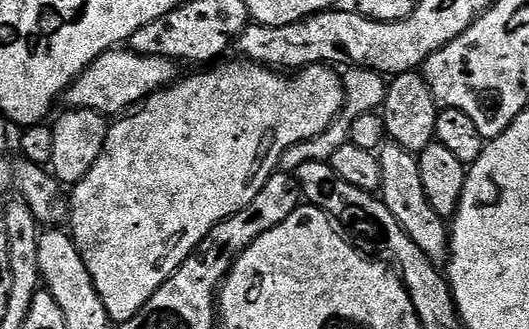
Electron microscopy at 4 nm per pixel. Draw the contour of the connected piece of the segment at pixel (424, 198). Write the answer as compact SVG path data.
M386 145L381 148L378 160L382 174L380 198L384 201L384 205L388 205L388 213L392 213L396 221L400 221L404 233L408 233L408 237L412 237L412 241L416 241L416 245L424 249L425 255L432 262L445 264L450 257L448 223L447 220L439 217L436 209L432 209L432 204L428 201L428 193L424 193L418 155L397 145Z

